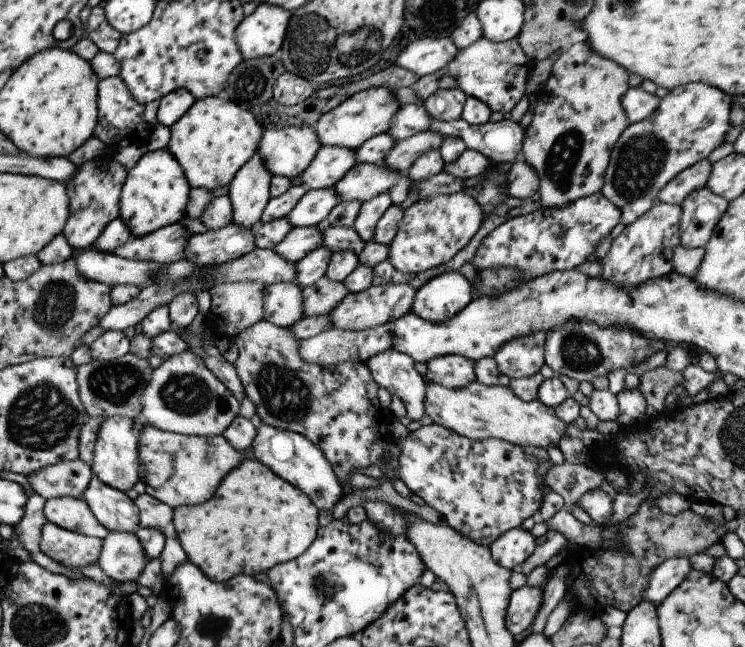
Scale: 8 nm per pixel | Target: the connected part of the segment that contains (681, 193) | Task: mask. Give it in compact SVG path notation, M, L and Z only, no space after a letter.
M703 159L681 171L660 190L656 198L657 202L680 205L691 191L706 186L712 169L711 165L707 159Z

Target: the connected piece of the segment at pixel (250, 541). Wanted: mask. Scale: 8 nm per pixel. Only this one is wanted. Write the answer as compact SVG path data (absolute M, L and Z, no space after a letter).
M244 458L224 476L213 496L198 505L179 505L172 509L172 523L187 560L215 582L229 580L235 575L255 576L267 572L276 564L303 554L315 538L318 508L304 492L285 482L255 458Z

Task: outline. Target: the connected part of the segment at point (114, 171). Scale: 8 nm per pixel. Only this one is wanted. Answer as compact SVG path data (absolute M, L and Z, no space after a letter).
M106 149L78 166L78 173L65 183L68 194L69 216L61 234L75 251L93 246L101 231L119 217L119 201L126 170L113 160L113 151Z

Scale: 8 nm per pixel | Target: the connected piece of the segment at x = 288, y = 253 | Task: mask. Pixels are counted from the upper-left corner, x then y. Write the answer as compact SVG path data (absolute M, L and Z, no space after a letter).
M316 226L293 227L279 244L271 248L284 259L296 263L308 252L322 246L322 230Z

